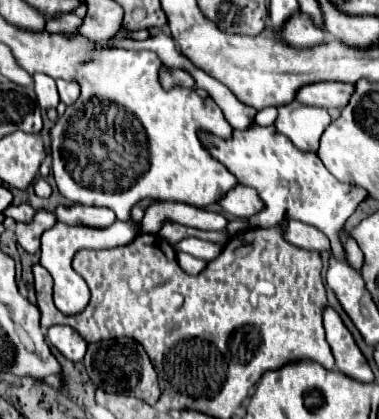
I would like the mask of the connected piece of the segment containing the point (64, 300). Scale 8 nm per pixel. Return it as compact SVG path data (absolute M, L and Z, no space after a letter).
M114 221L114 225L104 227L104 229L94 229L94 227L84 227L84 225L70 227L64 223L56 223L48 231L44 231L42 247L40 247L40 265L54 279L54 305L58 307L58 311L62 311L64 315L76 315L76 313L84 311L90 301L90 291L88 291L86 281L80 279L80 275L76 275L76 271L72 269L72 257L78 251L82 251L82 249L114 249L118 245L128 245L130 241L134 241L136 235L138 235L138 231L126 221Z

